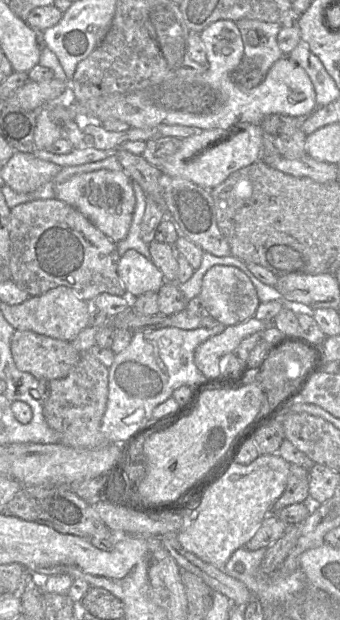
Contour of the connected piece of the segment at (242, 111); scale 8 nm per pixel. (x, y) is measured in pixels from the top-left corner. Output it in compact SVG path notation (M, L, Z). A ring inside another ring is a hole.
M216 21L200 33L200 38L207 57L207 70L202 74L192 77L176 77L134 92L102 96L91 99L86 103L80 103L76 100L68 107L65 107L69 111L71 119L76 121L81 130L93 121L103 122L113 118L129 124L132 128L141 129L155 128L164 124L183 125L200 130L215 128L228 130L237 124L260 124L266 116L272 114L306 117L316 109L316 93L309 76L302 67L288 56L283 56L276 61L264 76L263 81L252 89L244 88L232 79L232 73L244 58L242 37L234 21Z

